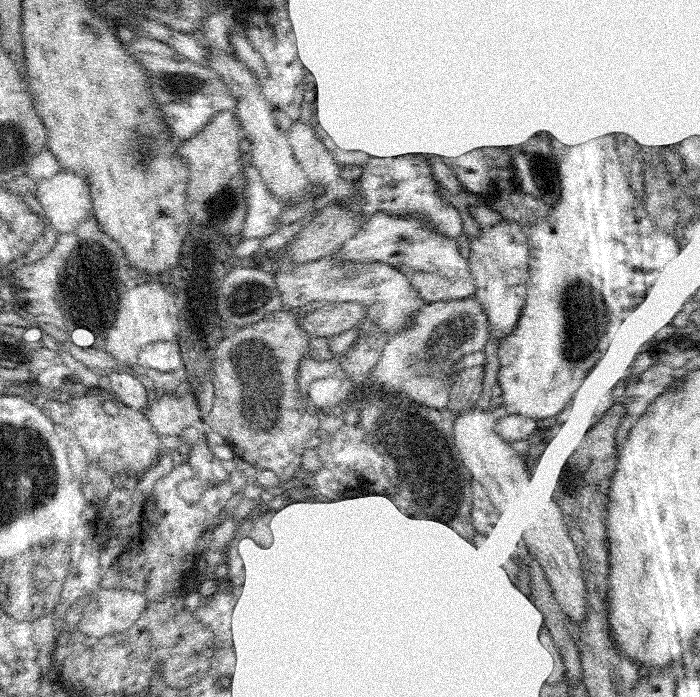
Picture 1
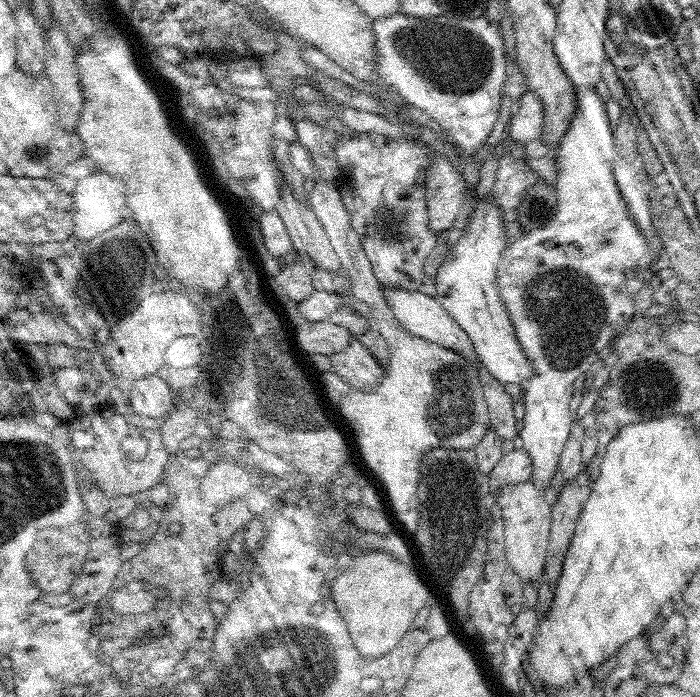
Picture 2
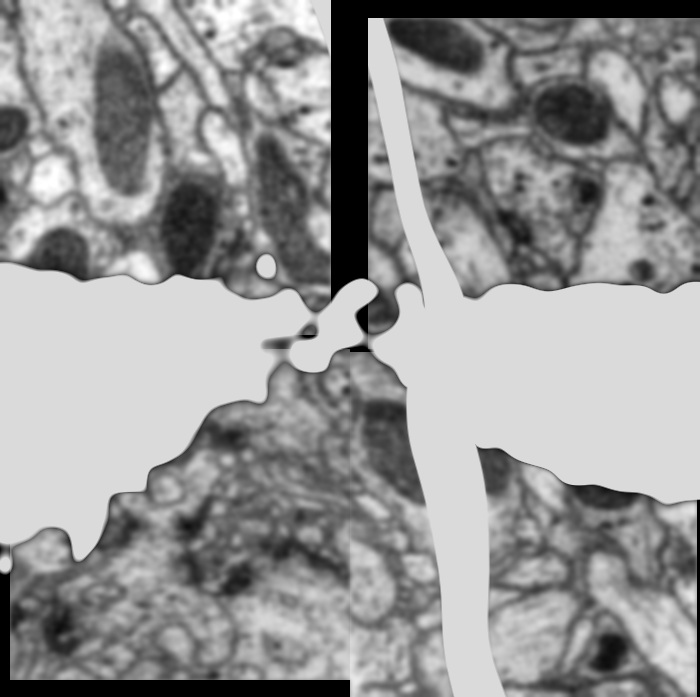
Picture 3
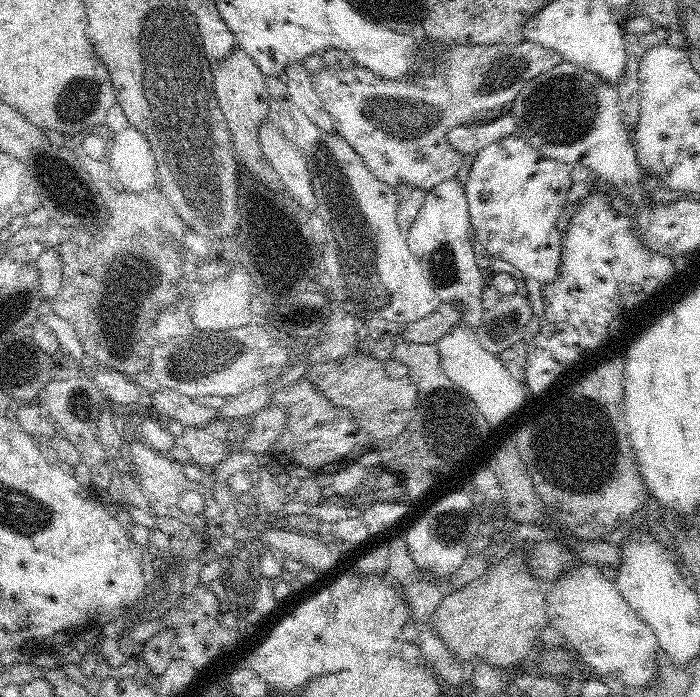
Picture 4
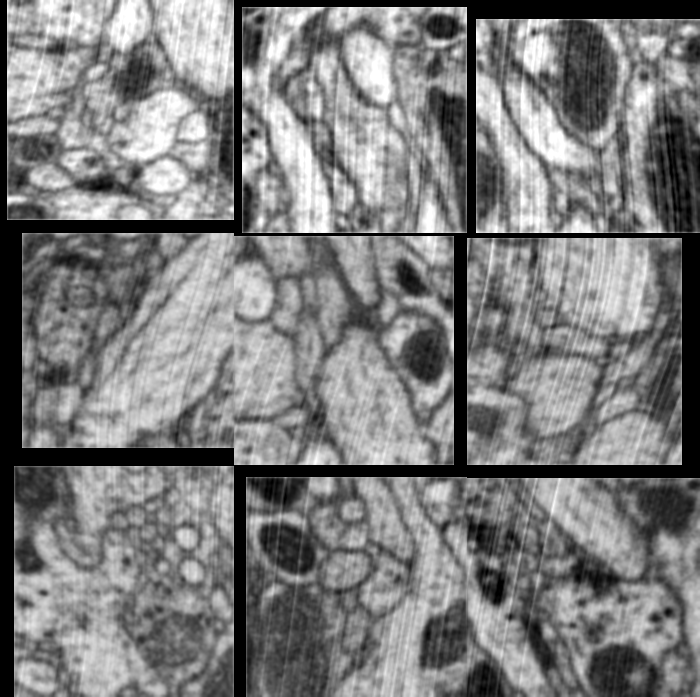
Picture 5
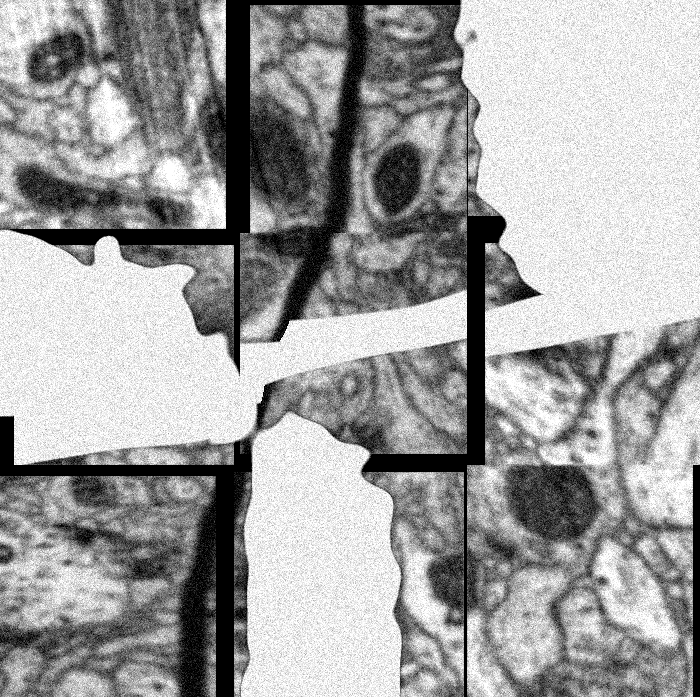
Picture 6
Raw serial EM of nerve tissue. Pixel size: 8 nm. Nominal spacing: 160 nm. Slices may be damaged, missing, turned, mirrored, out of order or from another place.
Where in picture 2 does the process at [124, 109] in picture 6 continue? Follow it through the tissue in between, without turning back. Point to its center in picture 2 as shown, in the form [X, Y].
[99, 197]

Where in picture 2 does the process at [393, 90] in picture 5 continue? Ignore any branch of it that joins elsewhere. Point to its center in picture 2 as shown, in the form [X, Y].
[583, 14]

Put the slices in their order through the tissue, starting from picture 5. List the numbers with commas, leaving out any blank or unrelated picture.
5, 2, 1, 3, 4, 6

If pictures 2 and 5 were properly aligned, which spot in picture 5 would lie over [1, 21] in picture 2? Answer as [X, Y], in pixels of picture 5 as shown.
[252, 249]

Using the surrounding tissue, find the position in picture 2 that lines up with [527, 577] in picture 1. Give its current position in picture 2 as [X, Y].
[494, 592]

